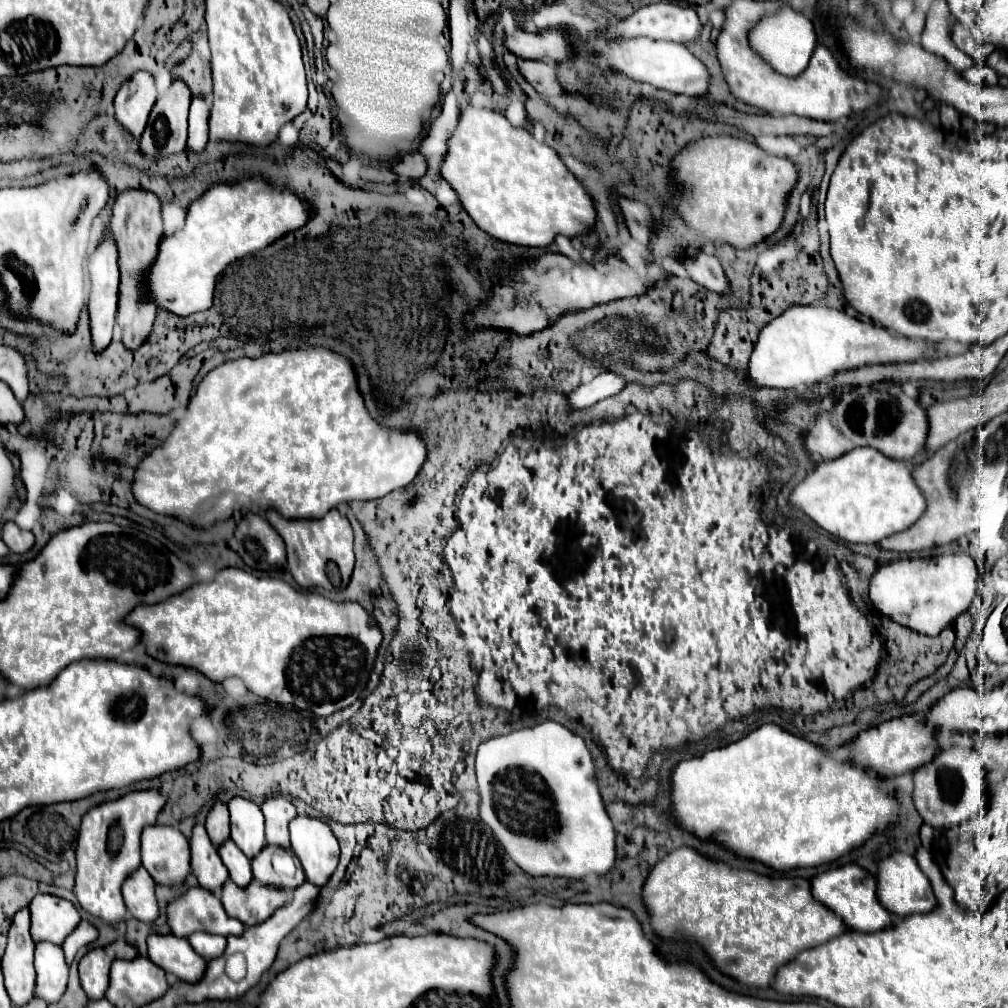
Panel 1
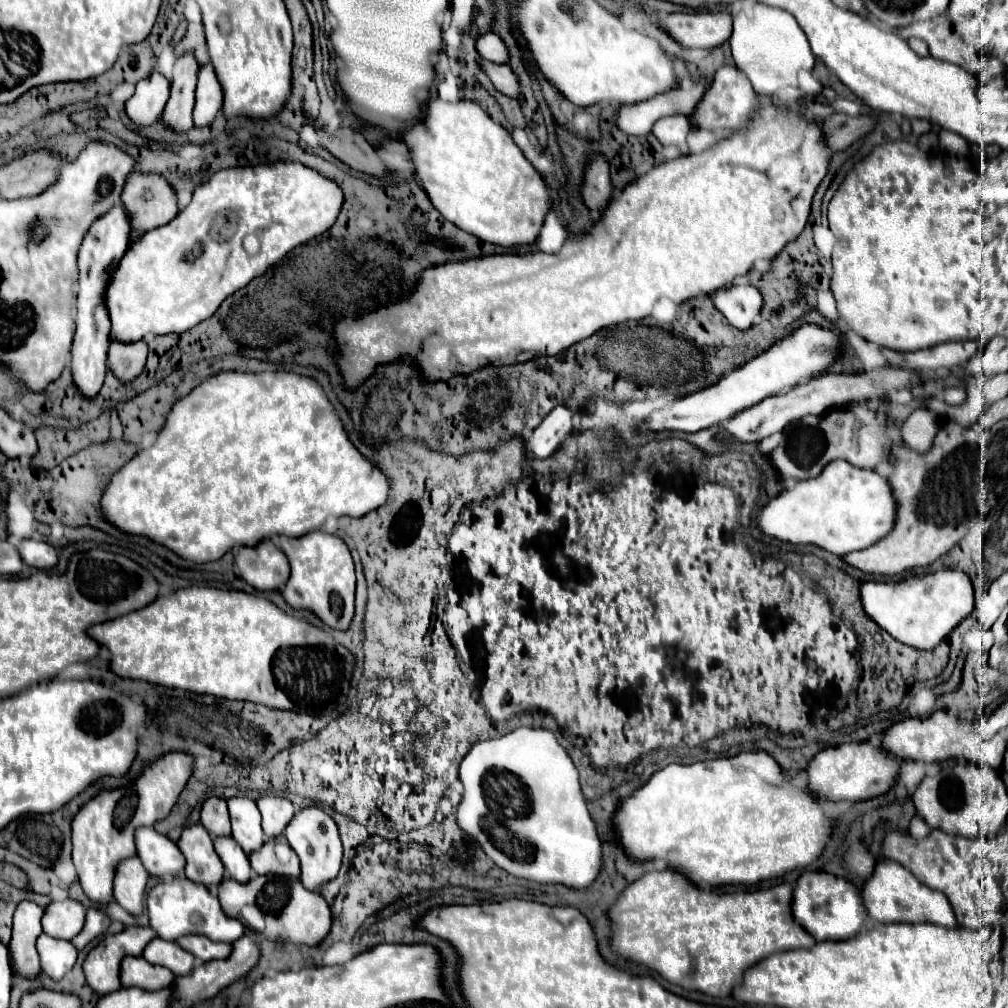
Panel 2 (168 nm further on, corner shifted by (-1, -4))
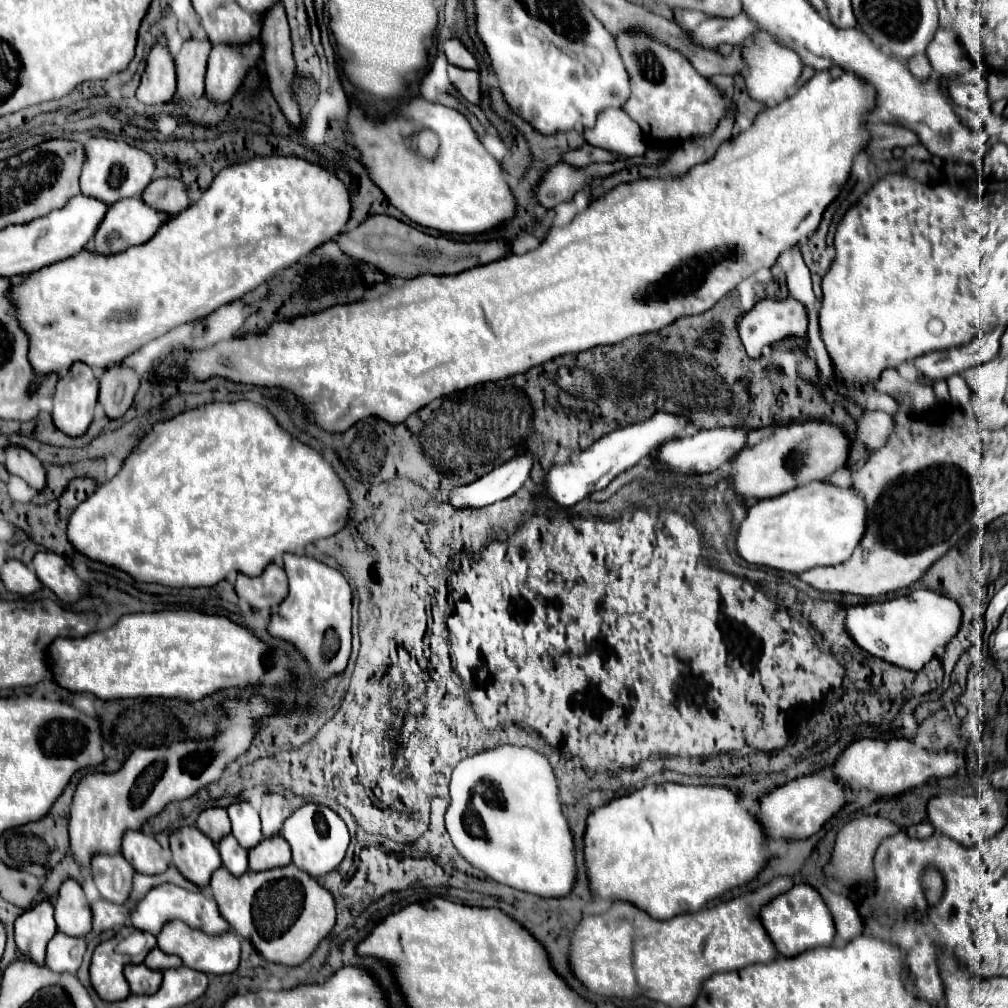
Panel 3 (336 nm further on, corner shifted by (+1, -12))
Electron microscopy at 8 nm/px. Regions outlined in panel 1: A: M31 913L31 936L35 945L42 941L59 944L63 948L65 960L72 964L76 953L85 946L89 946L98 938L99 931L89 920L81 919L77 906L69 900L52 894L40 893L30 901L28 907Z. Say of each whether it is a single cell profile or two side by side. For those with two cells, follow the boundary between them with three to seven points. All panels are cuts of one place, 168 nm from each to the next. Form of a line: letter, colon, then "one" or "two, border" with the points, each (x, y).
A: two, border (81, 919), (71, 932), (60, 944)

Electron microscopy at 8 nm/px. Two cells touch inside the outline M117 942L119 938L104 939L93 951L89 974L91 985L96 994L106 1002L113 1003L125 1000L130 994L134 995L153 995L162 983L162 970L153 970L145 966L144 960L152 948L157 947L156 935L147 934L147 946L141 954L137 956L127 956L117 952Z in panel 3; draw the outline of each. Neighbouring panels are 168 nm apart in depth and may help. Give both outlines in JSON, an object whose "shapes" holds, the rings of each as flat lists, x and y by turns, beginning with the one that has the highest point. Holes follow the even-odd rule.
{"shapes":[[[147,934,147,946,137,956,127,956,117,952,119,938,104,939,93,951,89,974,96,994,106,1002,125,1000,130,996,129,983,123,970,126,965,144,963,147,953,157,947,156,935]],[[145,963,126,965,123,975,134,995,153,995,161,987,162,970,147,968]]]}

